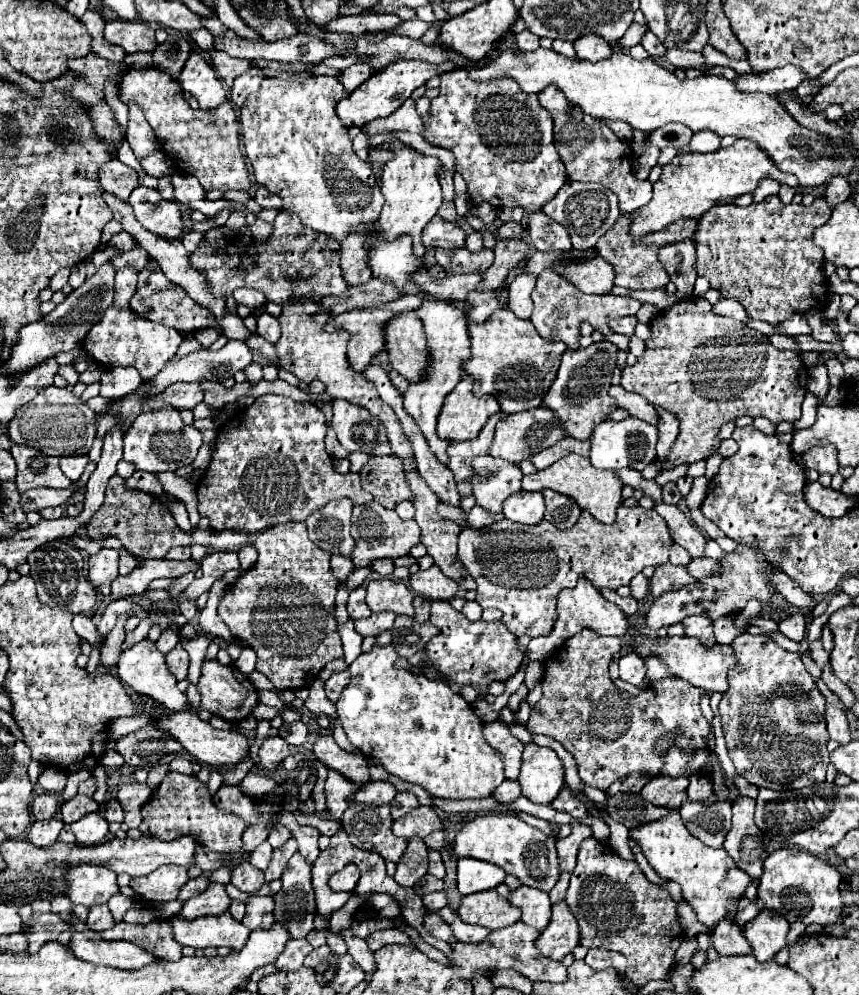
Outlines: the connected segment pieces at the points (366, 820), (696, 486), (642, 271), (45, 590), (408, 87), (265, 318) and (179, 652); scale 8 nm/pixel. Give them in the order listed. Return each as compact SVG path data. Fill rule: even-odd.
M349 807L343 815L343 829L349 835L349 841L357 849L375 851L385 861L399 863L407 841L391 833L393 819L389 807Z
M705 476L694 478L691 491L685 498L688 508L700 508L707 496L709 481Z
M621 215L621 217L615 221L615 225L597 241L595 249L597 249L597 253L601 253L601 257L613 267L613 271L615 271L615 285L627 287L627 289L663 289L663 287L669 283L669 275L667 275L667 271L663 269L663 265L661 265L659 259L657 259L659 245L643 245L641 241L633 241L633 239L629 237L629 233L631 233L631 219L633 219L631 215Z
M51 541L47 545L41 545L27 555L27 563L31 567L31 577L37 583L37 597L41 603L45 603L49 607L67 609L73 615L87 613L97 605L97 591L87 581L85 559L83 559L81 551L71 547L69 543Z
M395 61L393 65L387 65L383 67L381 71L377 71L369 81L365 81L363 85L359 85L347 99L343 99L339 105L337 105L337 113L339 113L339 119L353 127L361 127L373 119L379 119L379 117L389 117L393 111L397 111L405 99L411 97L411 93L425 85L431 77L435 75L441 75L445 71L451 71L455 69L455 61L445 61L441 65L437 63L427 63L427 61Z
M263 311L263 313L257 317L257 333L259 333L265 341L269 341L269 343L279 341L279 337L281 337L279 321L277 321L273 315L269 315L267 311Z
M183 641L177 643L177 647L165 657L169 671L175 675L177 681L183 681L187 677L187 669L189 669L189 655L183 649Z

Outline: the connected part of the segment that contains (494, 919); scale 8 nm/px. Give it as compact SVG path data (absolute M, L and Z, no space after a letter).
M495 889L473 893L471 897L461 899L459 917L465 923L487 927L489 931L503 929L507 925L513 925L521 919L521 913L515 905L511 905L507 899L497 895Z

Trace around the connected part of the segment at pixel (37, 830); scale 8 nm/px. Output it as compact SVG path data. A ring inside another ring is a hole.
M53 817L51 821L35 821L29 829L29 835L27 835L27 841L37 845L37 847L47 847L51 843L57 841L61 829L63 829L63 821Z

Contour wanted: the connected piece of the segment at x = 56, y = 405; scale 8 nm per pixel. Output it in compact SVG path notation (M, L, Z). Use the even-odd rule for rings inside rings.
M51 385L43 389L43 393L35 397L35 401L29 401L27 405L23 405L23 409L19 409L19 413L15 413L15 421L11 421L9 429L9 439L13 443L27 445L55 457L87 455L97 433L95 417L95 411L91 411L89 405L75 397L69 389Z

